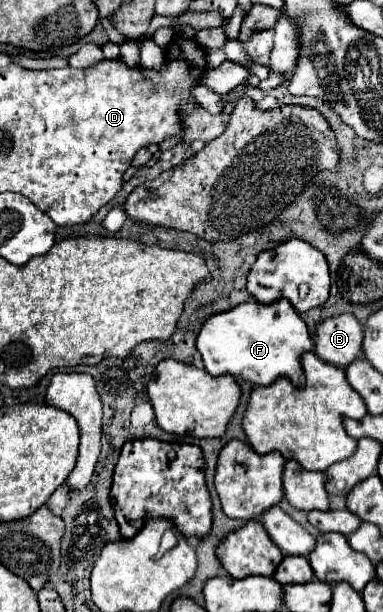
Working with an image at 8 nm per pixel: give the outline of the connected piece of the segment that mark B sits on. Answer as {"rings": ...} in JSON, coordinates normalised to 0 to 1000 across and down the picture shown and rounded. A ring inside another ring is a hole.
{"rings":[[[880,513],[828,526],[822,536],[822,578],[875,598],[901,601],[943,582],[948,533],[922,513]]]}

